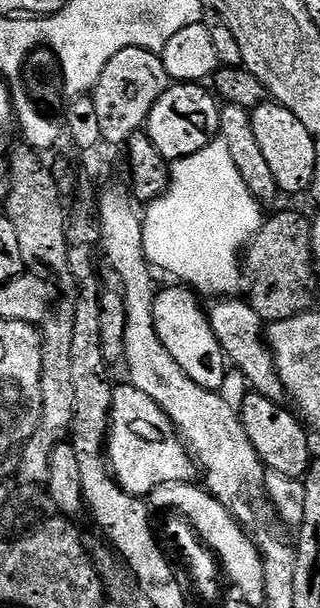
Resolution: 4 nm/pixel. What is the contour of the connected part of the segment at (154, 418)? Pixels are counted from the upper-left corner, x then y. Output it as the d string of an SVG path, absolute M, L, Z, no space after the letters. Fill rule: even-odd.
M117 384L112 391L112 419L108 423L106 460L116 482L130 495L144 499L154 487L162 483L195 482L198 477L196 462L180 440L172 421L150 399L132 384Z

